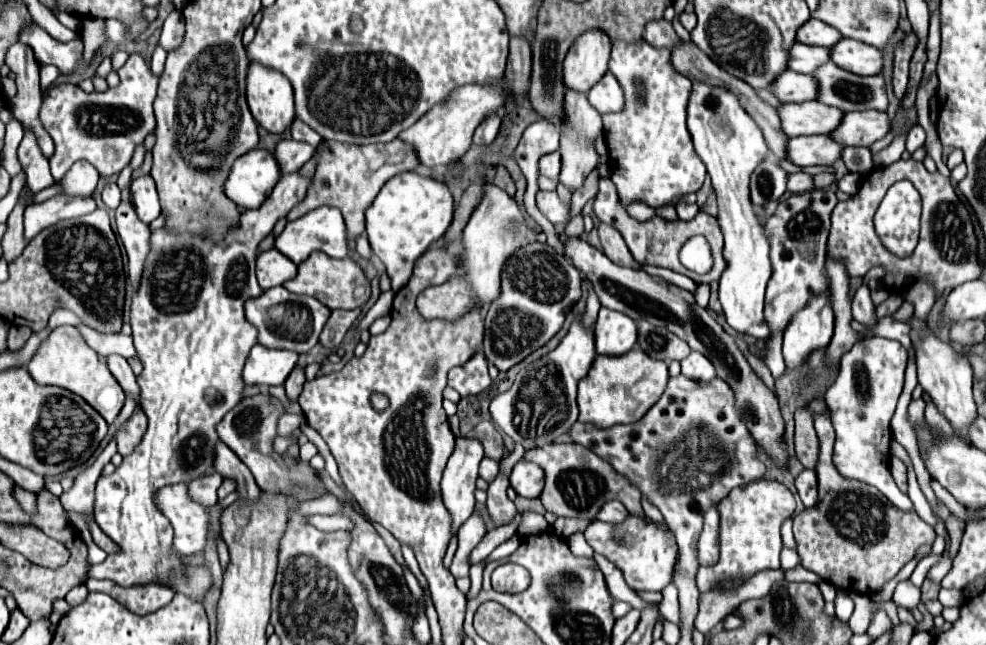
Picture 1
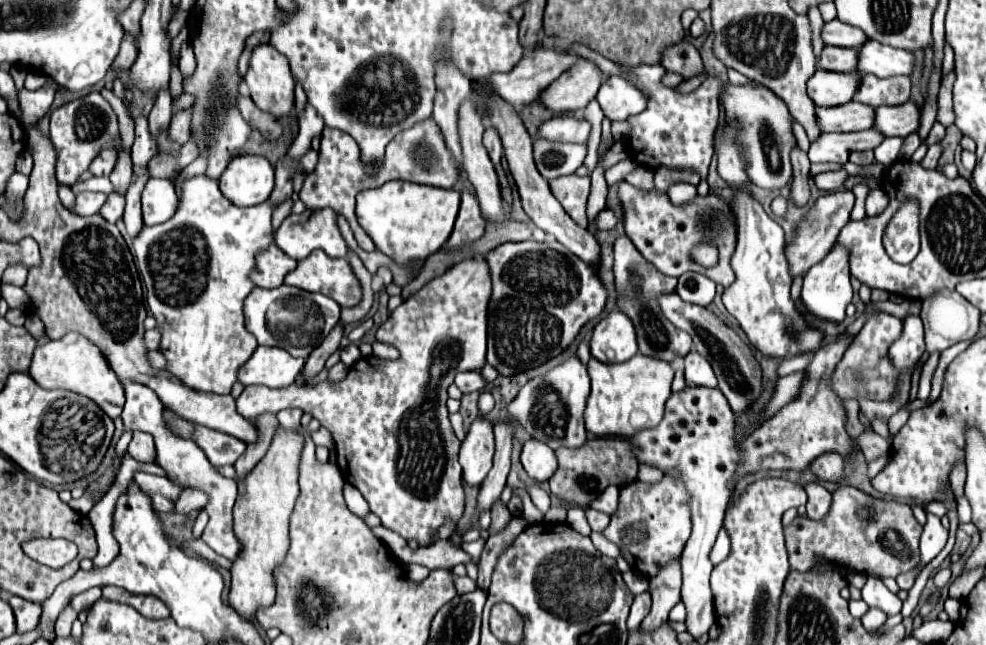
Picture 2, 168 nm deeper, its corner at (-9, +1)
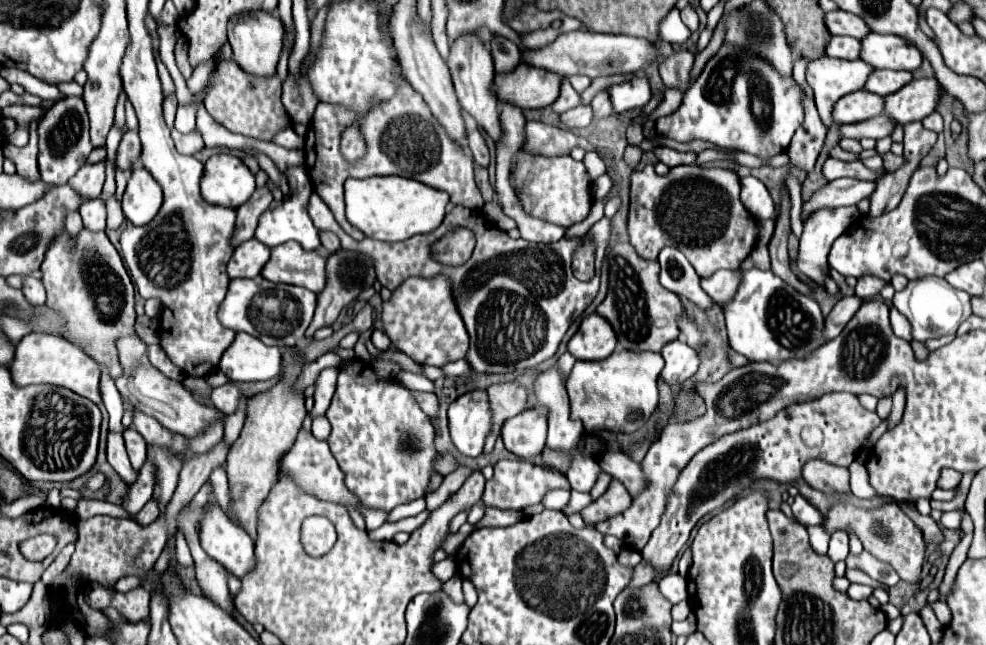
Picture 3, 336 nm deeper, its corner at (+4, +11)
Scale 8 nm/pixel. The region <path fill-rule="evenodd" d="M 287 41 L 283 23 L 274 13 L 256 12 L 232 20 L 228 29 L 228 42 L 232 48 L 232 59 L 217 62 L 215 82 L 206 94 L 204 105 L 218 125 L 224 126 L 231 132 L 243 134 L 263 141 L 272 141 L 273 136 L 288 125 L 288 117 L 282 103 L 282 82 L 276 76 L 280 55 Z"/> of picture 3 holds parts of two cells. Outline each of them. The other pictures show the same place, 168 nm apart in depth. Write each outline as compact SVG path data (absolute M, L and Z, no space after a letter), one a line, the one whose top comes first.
M256 12L244 17L235 18L232 20L231 26L228 29L228 42L232 48L232 59L238 68L246 74L258 77L258 79L269 79L276 75L280 55L287 41L283 23L274 13Z
M233 59L216 63L215 82L206 94L204 105L218 125L231 132L263 141L272 141L273 136L288 125L288 117L282 103L282 82L276 75L258 79L246 74L234 64Z

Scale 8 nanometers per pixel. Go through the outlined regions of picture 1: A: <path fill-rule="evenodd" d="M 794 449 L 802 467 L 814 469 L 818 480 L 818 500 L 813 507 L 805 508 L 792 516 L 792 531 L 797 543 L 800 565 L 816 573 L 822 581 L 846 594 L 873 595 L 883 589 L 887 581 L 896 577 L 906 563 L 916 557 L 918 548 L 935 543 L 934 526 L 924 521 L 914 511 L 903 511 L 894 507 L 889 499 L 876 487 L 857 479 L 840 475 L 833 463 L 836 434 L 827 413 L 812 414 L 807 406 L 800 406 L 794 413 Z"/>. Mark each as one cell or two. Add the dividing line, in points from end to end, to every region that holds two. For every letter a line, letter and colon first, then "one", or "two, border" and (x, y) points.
A: two, border (813, 414), (813, 428), (818, 442), (818, 453), (814, 468)

